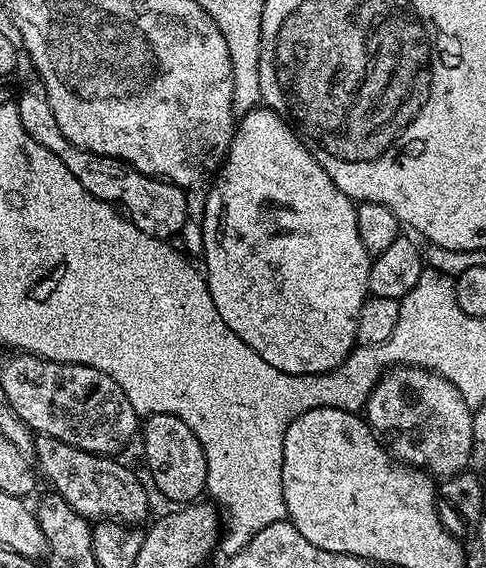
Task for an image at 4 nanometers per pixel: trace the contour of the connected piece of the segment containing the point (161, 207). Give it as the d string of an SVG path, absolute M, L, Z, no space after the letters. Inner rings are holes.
M33 82L23 89L22 103L20 102L22 124L27 133L40 145L44 145L44 149L56 153L56 157L60 157L60 161L68 165L72 177L76 177L76 181L80 181L80 185L84 185L84 189L92 193L92 197L124 209L130 222L135 223L141 231L167 241L173 240L173 235L174 238L181 236L184 221L188 217L186 191L164 179L142 175L122 159L97 155L72 145L72 141L68 141L68 137L60 133L60 125L56 125L56 113L52 113L52 105L45 86L41 82Z

